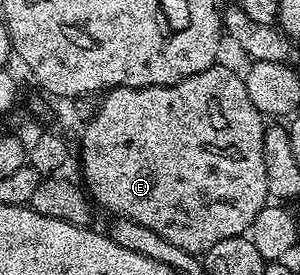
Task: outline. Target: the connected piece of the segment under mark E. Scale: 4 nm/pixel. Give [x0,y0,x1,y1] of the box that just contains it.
[81,64,270,256]

